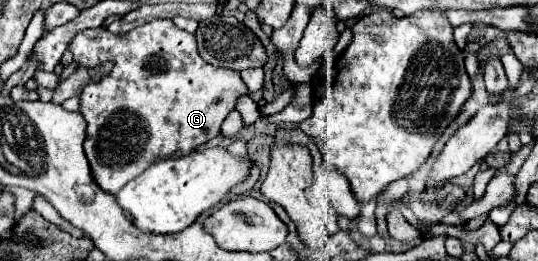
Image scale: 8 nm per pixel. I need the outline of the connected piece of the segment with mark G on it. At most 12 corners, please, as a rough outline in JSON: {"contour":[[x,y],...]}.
{"contour":[[159,18],[85,30],[83,150],[107,194],[215,138],[239,72]]}

